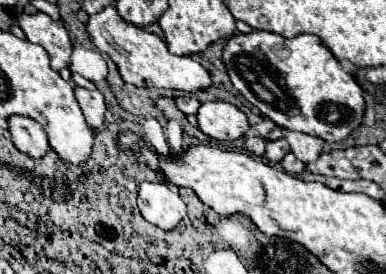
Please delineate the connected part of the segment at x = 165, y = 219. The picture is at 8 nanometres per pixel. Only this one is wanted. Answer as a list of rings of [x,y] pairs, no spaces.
[[[153,181],[139,183],[137,205],[141,215],[163,231],[171,231],[187,213],[177,189]]]

